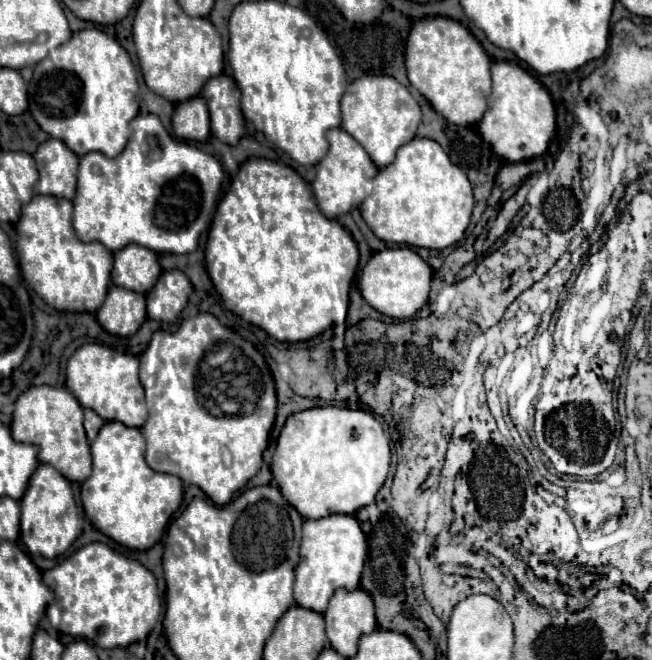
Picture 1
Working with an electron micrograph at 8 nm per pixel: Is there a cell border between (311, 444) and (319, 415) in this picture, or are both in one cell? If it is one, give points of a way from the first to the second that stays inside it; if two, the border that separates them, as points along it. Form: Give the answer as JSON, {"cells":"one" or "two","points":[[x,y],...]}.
{"cells":"one","points":[[314,430]]}

